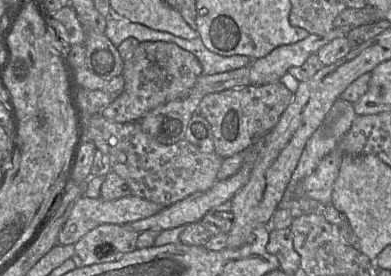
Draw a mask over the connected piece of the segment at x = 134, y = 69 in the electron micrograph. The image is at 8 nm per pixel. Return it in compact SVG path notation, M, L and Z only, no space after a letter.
M162 41L140 42L132 56L124 59L123 92L102 111L102 115L120 123L138 122L157 106L186 97L202 74L202 66L197 57L177 44Z

